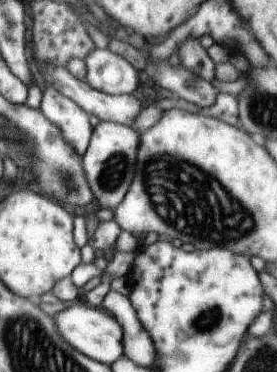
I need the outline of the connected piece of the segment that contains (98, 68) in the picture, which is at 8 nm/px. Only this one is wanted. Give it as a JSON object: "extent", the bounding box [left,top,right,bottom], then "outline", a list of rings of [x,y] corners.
{"extent":[85,48,139,94],"outline":[[[95,48],[85,59],[88,82],[96,89],[108,94],[135,93],[139,87],[139,71],[109,49]]]}

